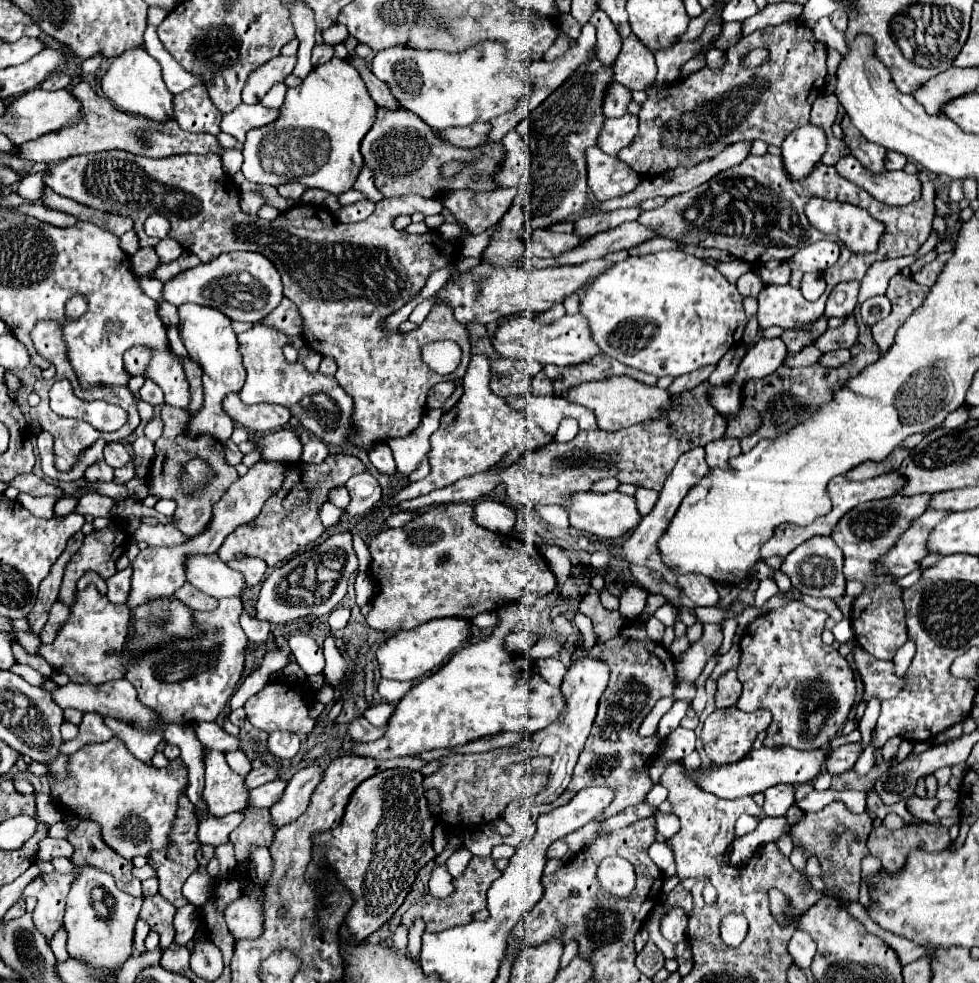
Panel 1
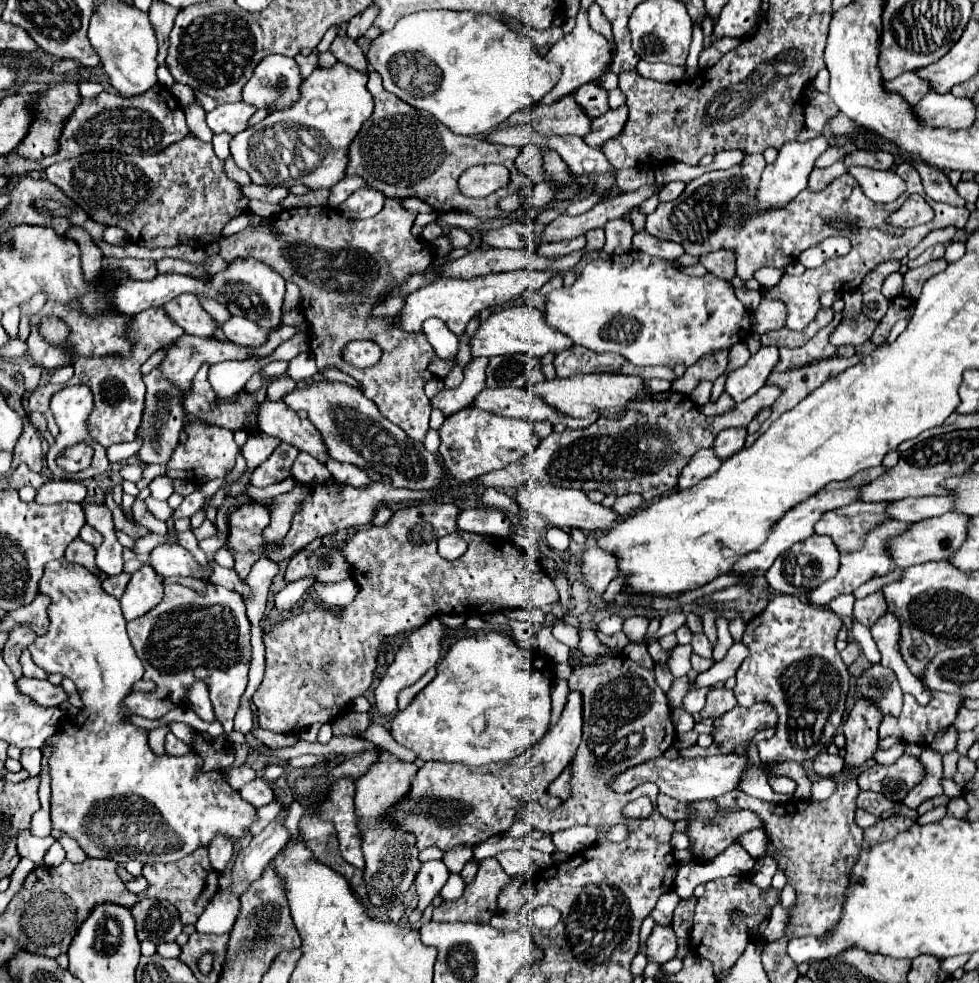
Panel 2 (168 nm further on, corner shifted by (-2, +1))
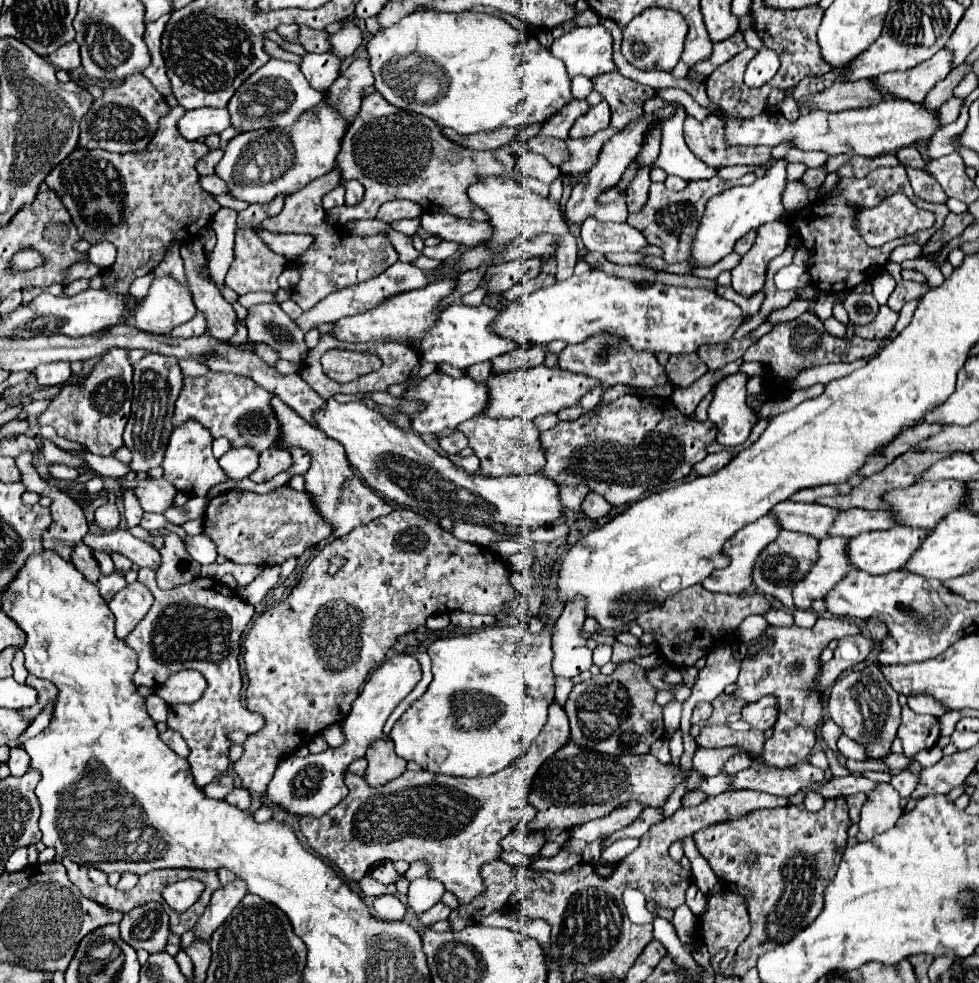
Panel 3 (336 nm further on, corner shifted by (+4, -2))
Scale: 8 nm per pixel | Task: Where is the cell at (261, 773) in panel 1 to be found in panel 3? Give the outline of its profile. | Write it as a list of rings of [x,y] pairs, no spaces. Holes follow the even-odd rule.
[[[231,775],[217,777],[215,781],[211,781],[209,785],[203,787],[205,795],[209,795],[213,799],[225,799],[233,789],[235,789],[235,777],[231,777]]]

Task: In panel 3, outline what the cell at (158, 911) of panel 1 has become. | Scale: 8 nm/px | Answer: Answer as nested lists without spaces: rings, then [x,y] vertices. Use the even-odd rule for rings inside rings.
[[[145,903],[123,915],[121,939],[133,949],[145,949],[149,953],[165,951],[169,937],[169,917],[161,903]]]

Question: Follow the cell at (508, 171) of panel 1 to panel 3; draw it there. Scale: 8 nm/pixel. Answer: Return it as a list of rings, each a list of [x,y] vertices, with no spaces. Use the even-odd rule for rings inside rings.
[[[525,151],[525,153],[521,153],[517,157],[515,171],[517,171],[517,175],[535,177],[535,179],[539,179],[543,183],[553,183],[561,175],[559,167],[553,167],[545,157],[529,153],[529,151]]]

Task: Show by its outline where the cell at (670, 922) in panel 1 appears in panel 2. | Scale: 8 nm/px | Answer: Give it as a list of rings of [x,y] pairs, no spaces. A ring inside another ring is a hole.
[[[655,926],[651,936],[647,938],[647,948],[645,948],[645,956],[649,962],[655,964],[665,964],[671,958],[675,958],[677,954],[677,938],[671,926]]]

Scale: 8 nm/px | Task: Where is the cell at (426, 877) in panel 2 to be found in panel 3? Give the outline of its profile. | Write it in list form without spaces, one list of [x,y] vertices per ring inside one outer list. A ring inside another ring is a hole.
[[[384,861],[373,868],[371,877],[387,885],[388,883],[394,882],[396,879],[405,879],[405,873],[398,873],[392,868],[391,861]]]

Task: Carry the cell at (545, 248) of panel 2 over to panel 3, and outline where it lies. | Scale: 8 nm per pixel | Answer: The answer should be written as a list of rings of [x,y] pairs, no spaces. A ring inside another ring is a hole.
[[[531,257],[523,263],[523,259],[519,261],[509,261],[509,263],[501,263],[495,265],[493,269],[489,269],[485,275],[489,275],[489,281],[485,281],[487,291],[493,293],[503,293],[509,287],[513,287],[515,283],[519,283],[523,277],[525,279],[533,279],[541,273],[541,267],[547,263],[549,257]]]

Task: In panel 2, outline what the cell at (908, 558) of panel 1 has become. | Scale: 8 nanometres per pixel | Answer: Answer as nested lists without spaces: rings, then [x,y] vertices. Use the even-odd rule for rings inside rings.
[[[885,520],[883,524],[875,526],[875,530],[867,532],[867,538],[865,538],[863,548],[859,548],[859,550],[855,550],[855,552],[841,552],[837,576],[833,576],[831,580],[827,580],[827,584],[821,584],[819,588],[815,588],[815,592],[809,592],[809,594],[807,594],[807,600],[809,600],[813,606],[825,606],[825,604],[829,604],[835,596],[839,596],[839,594],[853,594],[853,590],[859,588],[861,584],[865,584],[867,580],[877,578],[877,576],[885,576],[887,572],[891,572],[891,570],[895,568],[895,564],[891,562],[891,556],[889,556],[889,552],[887,552],[885,542],[887,542],[887,538],[901,534],[901,532],[905,532],[907,528],[909,528],[909,524],[903,524],[903,522],[897,522],[897,520]]]

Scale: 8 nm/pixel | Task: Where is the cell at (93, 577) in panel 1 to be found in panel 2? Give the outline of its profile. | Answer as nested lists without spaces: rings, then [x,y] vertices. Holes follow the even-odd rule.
[[[77,538],[75,542],[71,542],[65,550],[65,560],[73,562],[73,564],[81,564],[91,572],[97,572],[97,564],[95,564],[95,548],[87,542],[83,542],[81,538]]]

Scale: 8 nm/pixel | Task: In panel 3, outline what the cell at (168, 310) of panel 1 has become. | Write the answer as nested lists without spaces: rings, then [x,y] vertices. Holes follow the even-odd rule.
[[[123,347],[109,349],[83,383],[65,383],[61,393],[55,395],[49,407],[37,415],[39,425],[51,425],[59,437],[83,445],[95,455],[111,455],[123,445],[123,429],[131,413],[133,401],[133,365],[129,363],[129,351]]]

